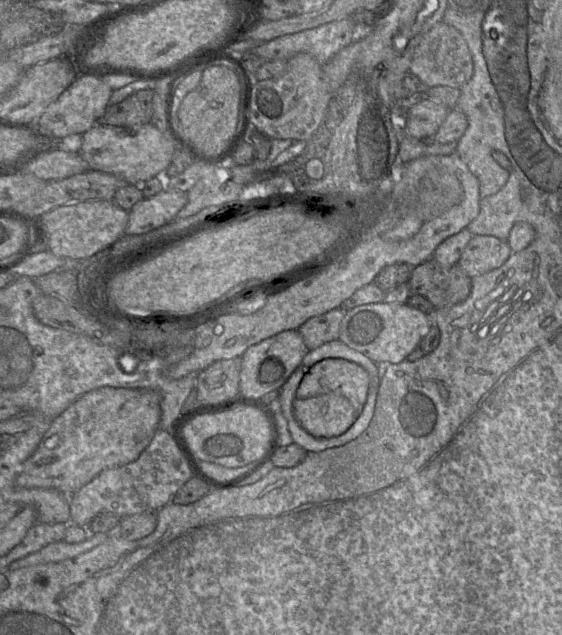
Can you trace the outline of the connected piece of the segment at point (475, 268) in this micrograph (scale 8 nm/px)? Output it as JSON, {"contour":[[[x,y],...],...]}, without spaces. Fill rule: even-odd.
{"contour":[[[473,235],[458,266],[471,278],[502,266],[513,253],[507,241],[493,236]]]}

